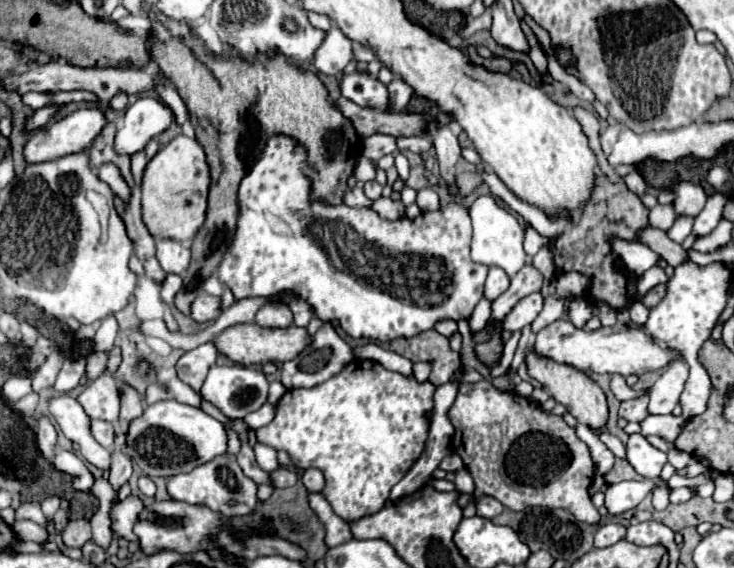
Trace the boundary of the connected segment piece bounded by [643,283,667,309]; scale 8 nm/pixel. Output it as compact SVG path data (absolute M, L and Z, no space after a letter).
M665 283L653 287L651 291L645 293L645 297L643 297L643 305L647 305L649 309L655 307L655 305L659 305L659 301L665 297L665 293L667 293L667 285L665 285Z

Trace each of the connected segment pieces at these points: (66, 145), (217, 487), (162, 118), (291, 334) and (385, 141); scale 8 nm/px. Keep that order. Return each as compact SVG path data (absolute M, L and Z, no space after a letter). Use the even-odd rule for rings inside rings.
M79 109L79 111L75 111L67 117L57 119L47 129L33 133L29 137L29 141L25 143L23 157L31 165L31 163L45 163L45 161L53 161L53 159L83 151L83 149L93 145L93 141L101 135L103 127L105 127L105 117L103 117L101 111L97 111L97 109Z
M219 455L219 457L213 457L211 461L195 467L191 473L171 475L167 479L167 491L177 501L185 501L185 503L193 503L193 505L205 503L207 507L221 511L229 517L249 515L257 503L257 485L247 475L243 475L243 471L239 469L239 463L233 455ZM229 501L235 501L237 505L229 507L227 505Z
M137 99L123 117L123 127L115 135L115 149L125 155L141 151L155 135L171 127L173 111L161 99Z
M241 323L241 325L227 327L219 335L215 335L211 341L217 347L217 353L229 357L233 363L257 365L257 363L269 363L269 361L271 363L289 361L307 345L309 337L307 337L305 329L295 327L295 325L285 327L285 329L265 329L265 327L259 327L253 323Z
M375 133L367 139L363 139L363 155L371 161L379 161L381 157L397 151L397 139L391 135Z

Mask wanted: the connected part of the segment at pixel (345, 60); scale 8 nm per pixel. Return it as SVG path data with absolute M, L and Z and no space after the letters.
M335 23L329 27L327 37L323 45L315 53L315 67L321 73L327 75L337 75L341 73L351 61L355 61L353 55L355 41L351 41Z

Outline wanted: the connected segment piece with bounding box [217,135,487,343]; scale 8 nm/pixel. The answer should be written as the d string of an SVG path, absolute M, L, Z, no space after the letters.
M271 137L265 141L265 145L261 147L259 159L253 165L253 169L243 177L241 185L239 185L239 229L237 235L233 239L233 243L229 245L229 251L225 253L225 259L221 261L221 265L217 267L217 275L223 283L229 285L229 289L235 293L235 299L243 299L243 297L259 297L259 295L273 295L279 291L285 293L293 293L301 299L305 299L321 317L337 321L341 325L341 329L351 335L353 339L371 339L371 341L379 341L379 343L389 343L397 337L415 337L421 335L423 331L435 329L435 325L443 319L453 319L453 321L461 321L461 319L471 319L475 305L483 299L483 283L487 277L487 265L483 263L475 263L469 255L469 243L471 243L471 217L469 217L469 207L457 199L451 197L447 205L435 209L435 211L423 211L417 217L399 217L395 221L383 219L379 217L377 211L373 209L353 209L347 207L345 203L341 205L325 205L323 201L311 201L309 193L311 193L311 167L305 163L305 157L301 151L293 151L293 141L287 137Z

